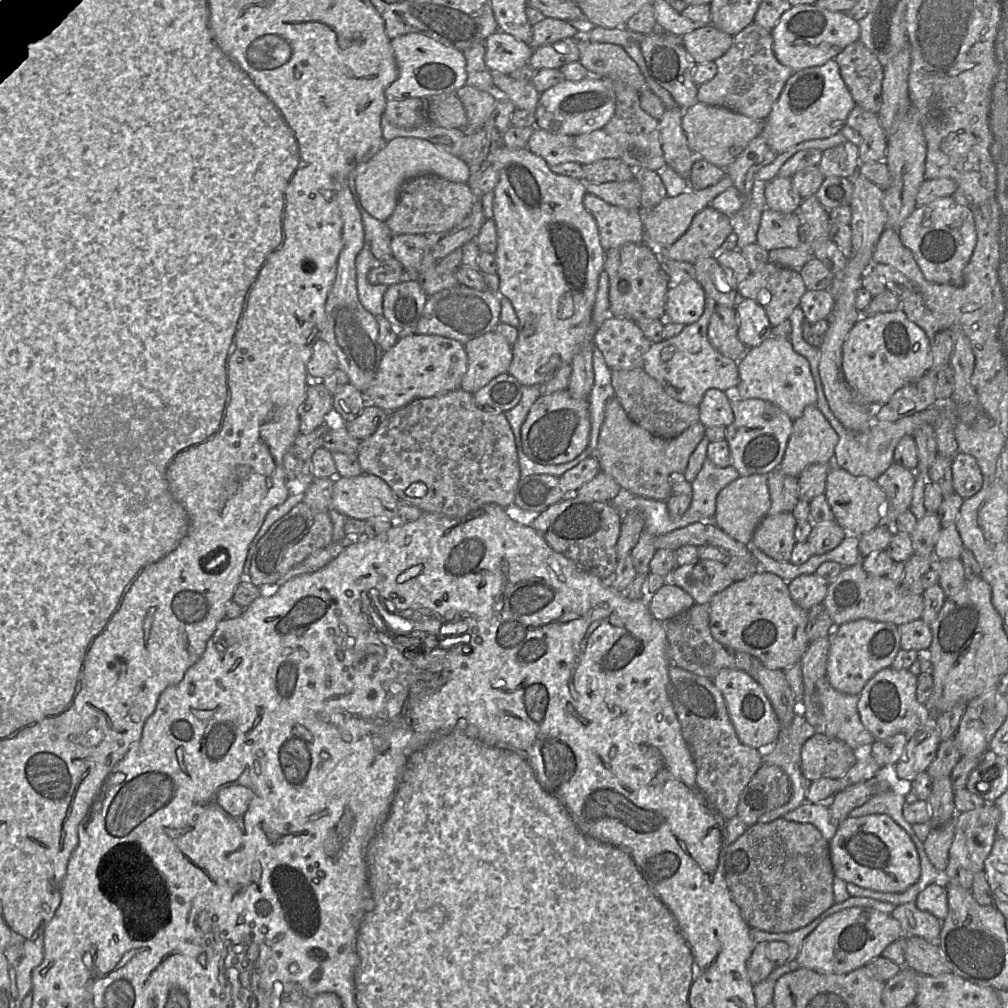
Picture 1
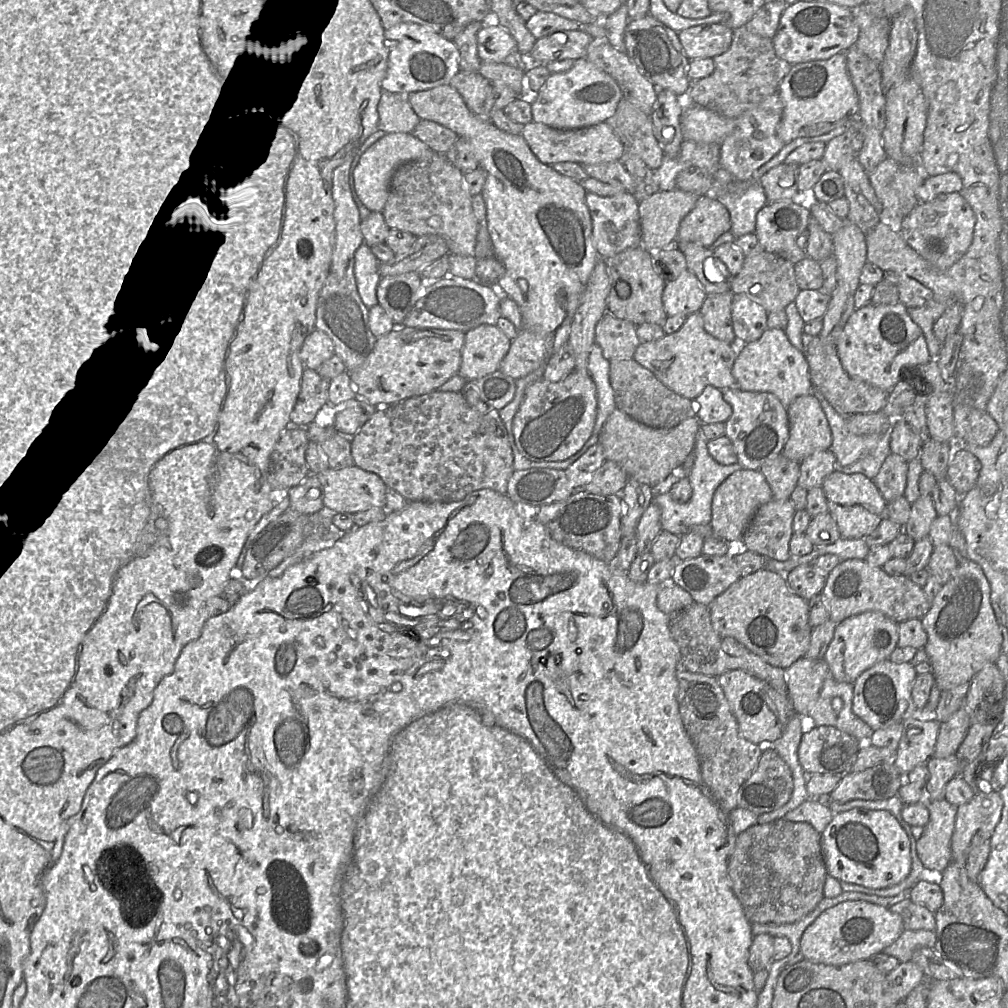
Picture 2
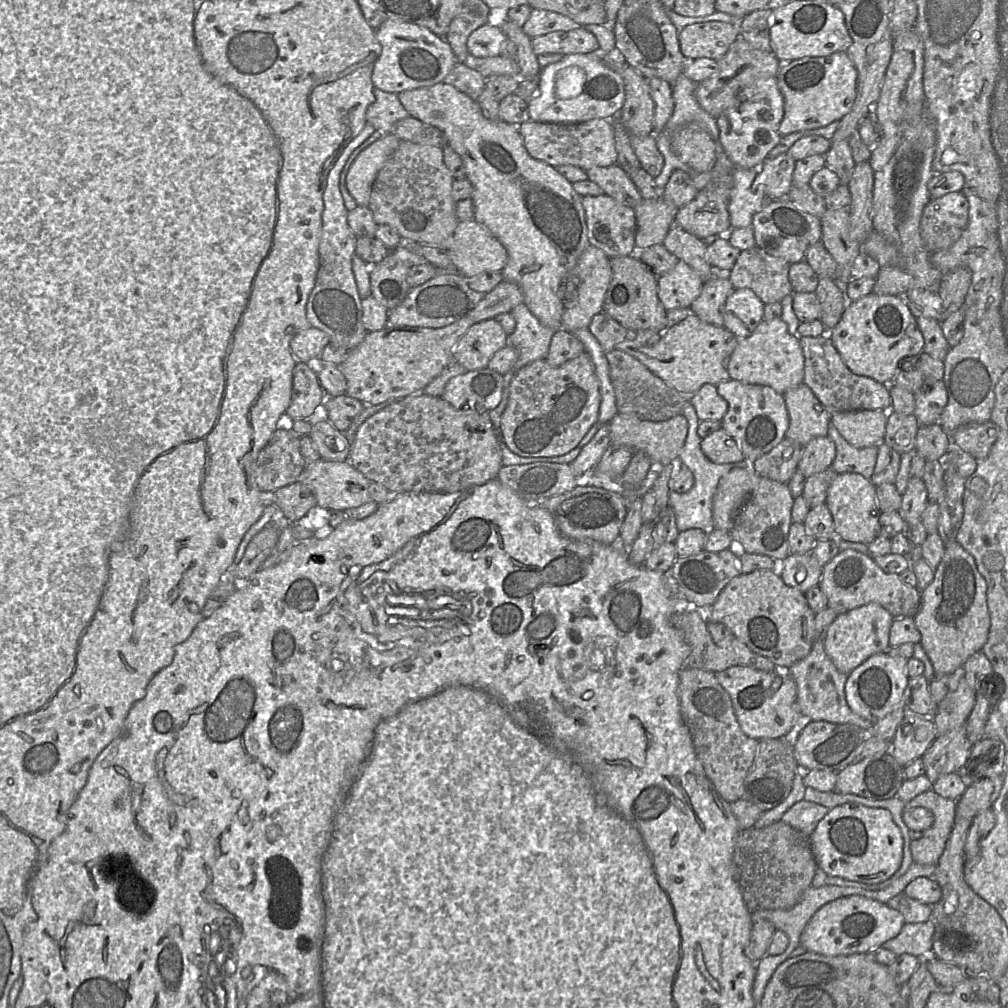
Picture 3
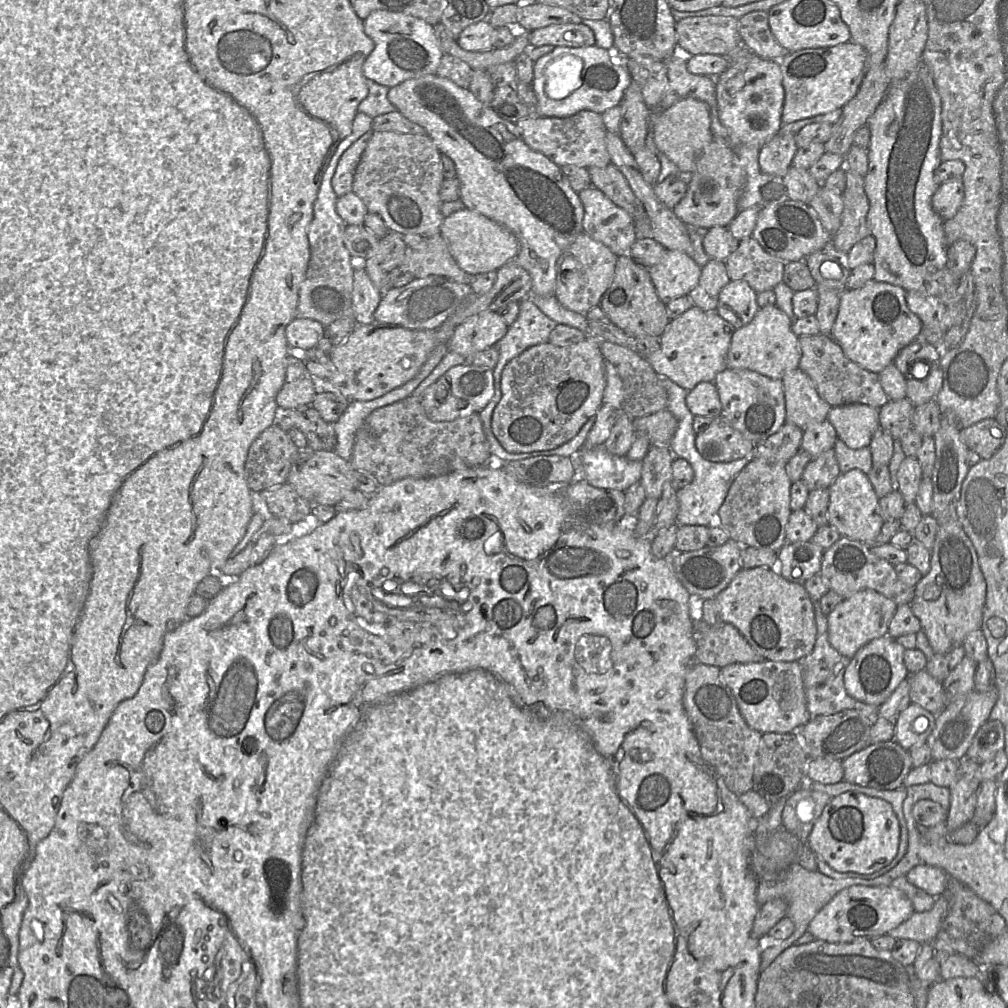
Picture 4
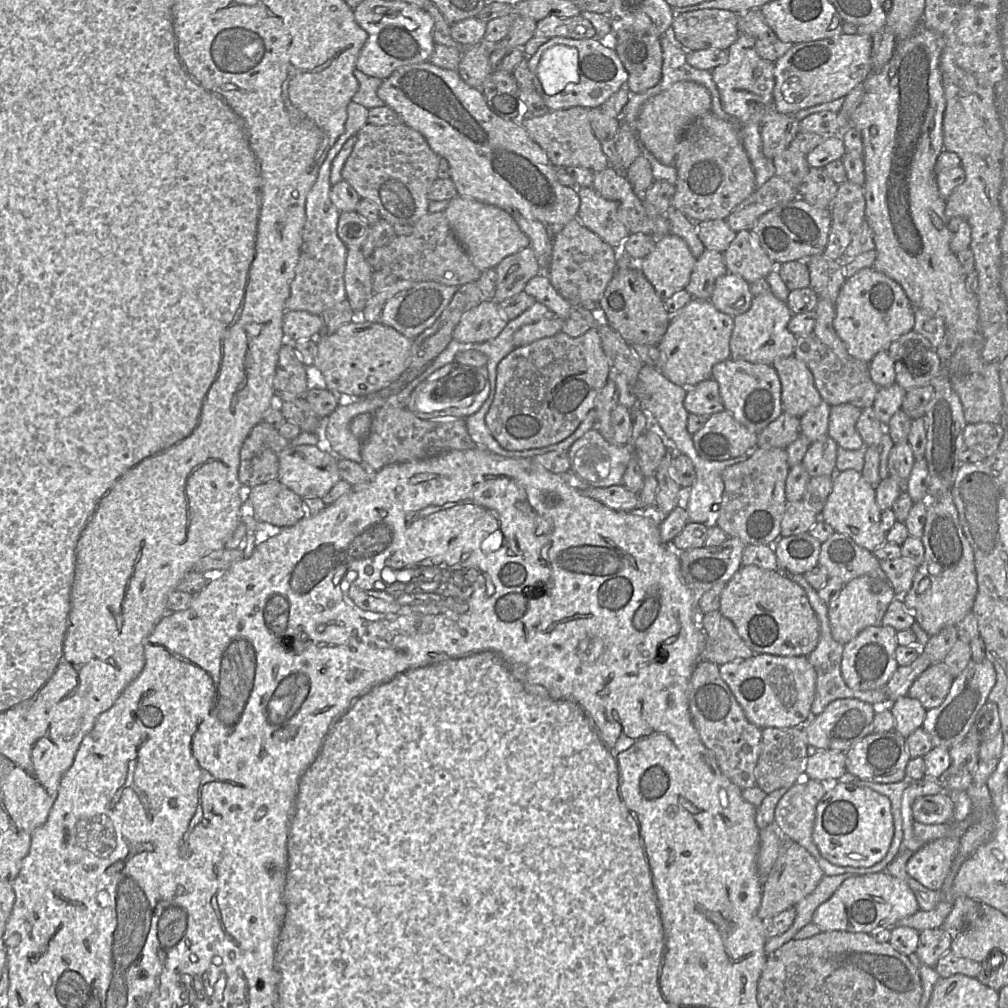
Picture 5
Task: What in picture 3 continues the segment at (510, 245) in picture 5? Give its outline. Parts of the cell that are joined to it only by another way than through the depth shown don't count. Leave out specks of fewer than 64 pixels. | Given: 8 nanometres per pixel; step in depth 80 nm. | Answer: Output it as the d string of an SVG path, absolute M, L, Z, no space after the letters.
M476 220L459 221L448 254L454 269L466 278L482 272L501 271L507 263L507 251L492 233Z

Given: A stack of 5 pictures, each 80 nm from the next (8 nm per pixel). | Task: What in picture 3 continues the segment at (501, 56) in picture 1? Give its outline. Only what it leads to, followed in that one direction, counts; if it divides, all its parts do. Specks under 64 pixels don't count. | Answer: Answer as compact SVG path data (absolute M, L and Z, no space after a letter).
M484 24L469 35L467 39L468 52L476 57L500 55L503 53L503 46L507 38L499 26Z

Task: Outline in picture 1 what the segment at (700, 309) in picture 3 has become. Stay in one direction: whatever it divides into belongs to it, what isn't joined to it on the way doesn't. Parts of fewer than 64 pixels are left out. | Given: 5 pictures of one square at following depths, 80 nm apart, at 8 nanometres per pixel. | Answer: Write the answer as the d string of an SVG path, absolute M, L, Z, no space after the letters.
M717 304L708 326L708 337L715 349L738 362L748 350L739 339L739 322L735 307Z

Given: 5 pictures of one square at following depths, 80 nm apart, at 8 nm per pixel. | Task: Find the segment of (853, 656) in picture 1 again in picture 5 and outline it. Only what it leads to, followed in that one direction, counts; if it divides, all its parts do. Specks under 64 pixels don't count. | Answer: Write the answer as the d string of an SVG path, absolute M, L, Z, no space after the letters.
M860 576L846 583L839 595L828 604L831 633L837 642L845 645L870 626L882 625L882 619L896 594L890 582Z

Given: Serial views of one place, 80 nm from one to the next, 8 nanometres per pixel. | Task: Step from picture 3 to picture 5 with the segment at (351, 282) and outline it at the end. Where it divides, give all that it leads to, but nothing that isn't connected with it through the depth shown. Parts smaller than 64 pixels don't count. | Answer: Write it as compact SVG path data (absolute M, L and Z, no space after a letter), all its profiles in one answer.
M351 101L347 106L345 130L329 149L322 163L317 179L306 198L306 220L302 231L302 246L299 261L295 268L295 277L290 284L290 295L285 302L286 310L306 311L321 315L333 305L347 299L344 282L348 248L339 238L337 226L340 211L330 198L330 175L332 162L346 141L368 123L368 109Z

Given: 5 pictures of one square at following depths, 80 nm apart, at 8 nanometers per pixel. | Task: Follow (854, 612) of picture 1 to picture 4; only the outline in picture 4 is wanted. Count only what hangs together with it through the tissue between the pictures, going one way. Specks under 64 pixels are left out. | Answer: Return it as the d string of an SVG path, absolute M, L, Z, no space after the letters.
M841 536L830 548L824 551L821 572L829 590L833 590L843 599L855 593L871 589L892 600L897 606L910 605L915 595L915 587L902 583L889 562L878 558L870 546Z

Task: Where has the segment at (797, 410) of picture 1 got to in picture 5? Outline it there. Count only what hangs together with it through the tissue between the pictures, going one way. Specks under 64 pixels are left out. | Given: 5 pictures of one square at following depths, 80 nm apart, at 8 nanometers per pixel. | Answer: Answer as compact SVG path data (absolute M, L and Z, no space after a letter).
M771 291L753 297L749 310L734 317L730 358L772 365L779 358L794 355L797 336L788 329L792 314L787 302L778 299Z

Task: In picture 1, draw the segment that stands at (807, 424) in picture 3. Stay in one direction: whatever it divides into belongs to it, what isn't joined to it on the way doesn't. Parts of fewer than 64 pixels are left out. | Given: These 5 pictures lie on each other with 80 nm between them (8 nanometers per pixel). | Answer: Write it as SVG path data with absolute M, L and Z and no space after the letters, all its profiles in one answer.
M808 405L801 417L793 420L793 429L779 469L798 477L812 464L833 463L838 435L817 408Z

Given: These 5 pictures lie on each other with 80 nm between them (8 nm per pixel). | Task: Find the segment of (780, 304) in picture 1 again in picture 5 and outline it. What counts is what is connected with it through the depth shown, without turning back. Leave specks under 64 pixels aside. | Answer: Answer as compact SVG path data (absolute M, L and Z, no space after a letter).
M751 230L737 232L723 255L728 272L741 276L749 284L766 278L777 268Z

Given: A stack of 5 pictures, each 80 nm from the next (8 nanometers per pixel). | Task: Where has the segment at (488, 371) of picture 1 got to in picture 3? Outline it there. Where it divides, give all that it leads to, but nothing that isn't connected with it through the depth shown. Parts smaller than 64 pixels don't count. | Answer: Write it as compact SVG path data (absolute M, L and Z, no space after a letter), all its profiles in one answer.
M496 319L470 326L453 348L453 359L467 371L488 368L492 356L507 345L507 335Z

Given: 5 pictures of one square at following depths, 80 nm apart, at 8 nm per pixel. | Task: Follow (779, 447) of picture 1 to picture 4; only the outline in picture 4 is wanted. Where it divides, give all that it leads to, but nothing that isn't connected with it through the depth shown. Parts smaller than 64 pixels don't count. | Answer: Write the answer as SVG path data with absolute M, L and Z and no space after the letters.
M726 368L718 373L714 383L722 404L722 416L754 445L776 433L786 422L783 384L747 369Z

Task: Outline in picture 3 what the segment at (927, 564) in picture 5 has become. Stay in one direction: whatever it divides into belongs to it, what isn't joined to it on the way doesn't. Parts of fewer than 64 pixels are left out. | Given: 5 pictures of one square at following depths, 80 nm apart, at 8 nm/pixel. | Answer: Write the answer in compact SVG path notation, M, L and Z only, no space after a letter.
M957 541L944 542L943 557L933 581L921 592L921 607L914 616L921 633L921 645L936 675L947 675L963 667L967 659L982 651L990 631L987 583L977 569L974 557Z

